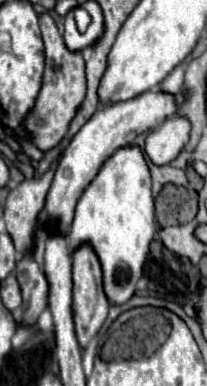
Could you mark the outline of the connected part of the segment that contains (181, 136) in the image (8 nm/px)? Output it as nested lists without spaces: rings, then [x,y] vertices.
[[[173,114],[157,128],[149,130],[143,152],[155,166],[171,164],[189,142],[189,132],[191,122],[185,116]]]

